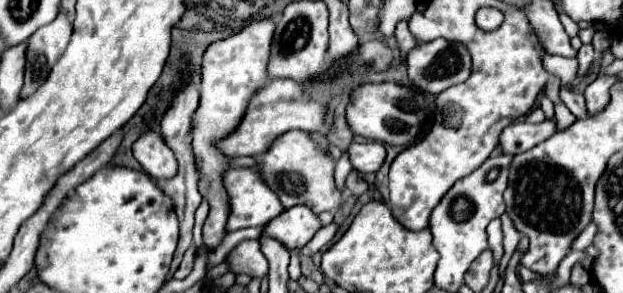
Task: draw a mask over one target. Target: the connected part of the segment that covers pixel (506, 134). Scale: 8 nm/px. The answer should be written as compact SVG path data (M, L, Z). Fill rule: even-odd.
M545 118L541 124L529 124L529 122L513 122L509 128L505 128L501 132L499 144L503 146L505 154L519 154L525 152L533 146L537 146L539 142L547 140L549 136L553 136L557 132L557 124L555 118Z

